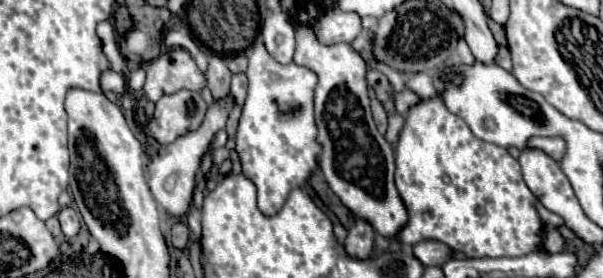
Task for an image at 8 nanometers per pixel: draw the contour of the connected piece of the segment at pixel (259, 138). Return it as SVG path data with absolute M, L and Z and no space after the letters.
M262 35L248 49L248 97L236 133L236 151L244 175L258 189L258 207L264 215L276 215L290 189L302 187L316 167L320 145L316 143L314 87L318 75L302 65L280 65L264 47Z

